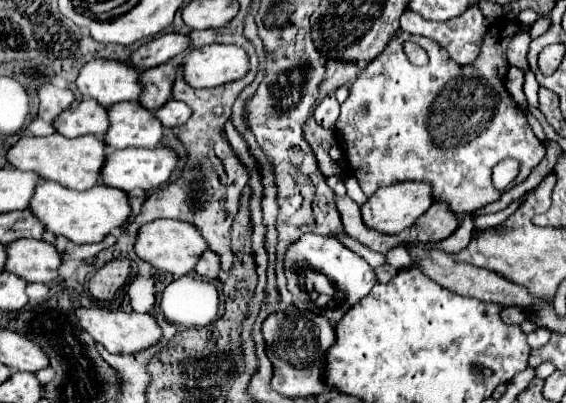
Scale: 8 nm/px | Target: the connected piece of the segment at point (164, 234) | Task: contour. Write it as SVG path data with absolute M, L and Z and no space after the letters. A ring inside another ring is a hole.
M158 220L158 222L150 222L148 226L140 228L138 240L136 240L136 254L150 262L152 266L170 272L174 276L190 276L194 272L194 266L198 264L202 252L206 252L208 244L204 240L204 236L200 234L200 230L196 226L192 226L190 222L180 222L180 220Z

